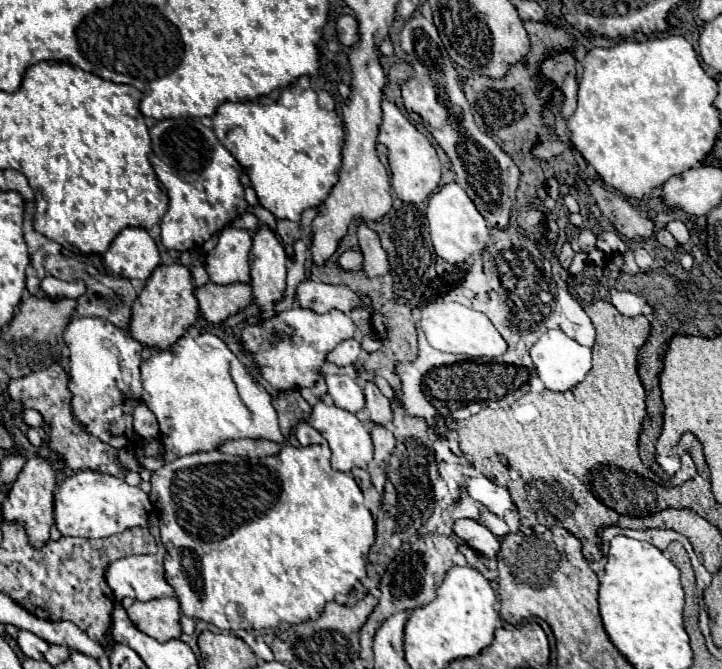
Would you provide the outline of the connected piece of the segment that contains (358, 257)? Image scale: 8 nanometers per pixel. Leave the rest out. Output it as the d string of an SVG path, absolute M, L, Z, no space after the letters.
M345 252L341 258L339 258L339 264L345 268L345 270L361 270L363 266L363 254L361 252Z

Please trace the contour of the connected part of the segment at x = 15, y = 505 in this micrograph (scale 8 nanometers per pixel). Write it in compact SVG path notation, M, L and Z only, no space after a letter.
M29 458L13 482L7 500L3 502L3 520L17 522L25 528L29 544L33 548L43 548L49 540L49 528L53 526L53 492L55 492L55 470L45 458Z

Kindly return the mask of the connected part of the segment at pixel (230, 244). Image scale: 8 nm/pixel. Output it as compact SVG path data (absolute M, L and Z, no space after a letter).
M225 228L217 246L207 254L205 268L213 284L229 286L237 282L249 282L249 250L251 234L241 228Z

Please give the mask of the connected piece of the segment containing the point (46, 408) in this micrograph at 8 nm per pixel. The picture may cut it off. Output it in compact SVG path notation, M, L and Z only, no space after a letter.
M53 364L47 370L31 372L31 374L23 376L23 378L11 380L9 386L7 386L7 392L9 392L9 396L13 400L19 400L25 408L33 408L43 416L45 424L51 428L51 432L49 432L49 450L53 454L61 456L67 468L71 468L71 470L89 468L93 472L125 478L125 468L119 464L117 450L111 448L109 444L103 444L95 436L87 434L87 430L83 426L79 426L75 422L75 418L71 416L71 406L69 406L71 392L67 388L67 374L59 364Z

